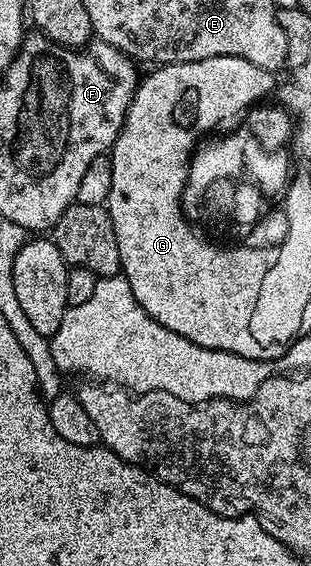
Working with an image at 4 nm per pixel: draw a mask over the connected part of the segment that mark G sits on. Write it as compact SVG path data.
M210 57L200 61L186 61L180 65L161 65L152 68L152 70L148 77L144 76L136 85L135 97L132 99L127 117L123 121L123 130L119 132L118 139L109 150L111 166L113 167L113 187L107 196L105 208L108 215L113 219L113 231L117 235L122 276L127 278L129 287L133 291L139 306L169 331L173 331L206 349L220 349L226 353L232 353L234 349L247 349L247 345L243 345L243 341L247 341L247 309L235 309L235 305L231 305L231 293L227 293L227 289L231 289L231 281L239 281L239 289L235 289L235 301L243 301L243 293L247 293L247 289L251 289L251 285L255 285L255 273L259 273L259 263L261 263L259 255L235 253L235 261L231 261L231 253L225 252L222 244L210 245L209 242L202 241L194 233L196 230L193 228L192 222L188 221L186 215L183 214L181 207L182 191L189 181L188 169L191 166L193 150L207 137L205 136L206 133L210 129L217 128L222 121L237 116L238 113L246 114L252 106L264 100L262 97L271 88L271 92L276 88L277 81L271 78L274 77L272 70L257 67L257 63L249 63L249 59L241 59L240 57Z

